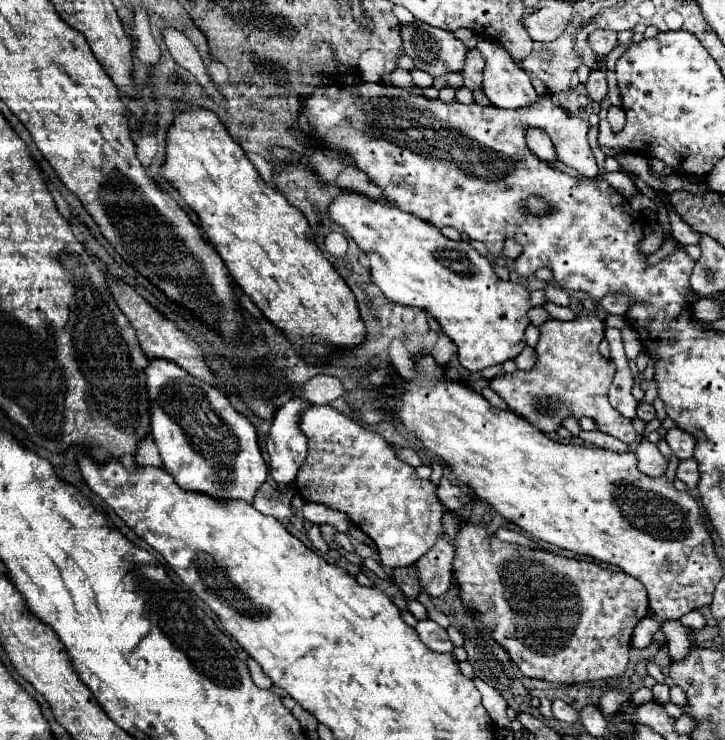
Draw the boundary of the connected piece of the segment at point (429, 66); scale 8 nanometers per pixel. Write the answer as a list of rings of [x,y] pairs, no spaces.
[[[423,21],[401,25],[403,53],[407,53],[417,69],[425,69],[431,75],[443,75],[447,71],[461,71],[465,61],[465,47],[451,31],[431,27]]]

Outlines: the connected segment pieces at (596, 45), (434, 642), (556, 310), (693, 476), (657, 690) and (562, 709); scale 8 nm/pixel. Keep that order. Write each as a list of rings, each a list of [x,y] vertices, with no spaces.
[[[597,29],[589,35],[587,39],[589,47],[593,49],[593,53],[597,55],[607,55],[615,45],[617,45],[617,33],[613,31],[605,31],[605,29]]]
[[[425,619],[417,623],[417,633],[421,637],[421,641],[431,649],[431,651],[439,651],[439,653],[451,653],[453,651],[453,643],[449,641],[449,635],[443,627],[439,627],[435,621]]]
[[[545,303],[543,307],[547,309],[547,313],[549,313],[553,319],[563,319],[563,321],[575,319],[575,313],[573,313],[569,307],[559,307],[559,305],[555,305],[555,303]]]
[[[695,459],[679,461],[679,467],[677,467],[677,479],[681,479],[689,489],[695,489],[695,487],[697,487],[697,483],[699,483],[697,461],[695,461]]]
[[[657,683],[651,690],[655,702],[663,704],[670,701],[670,687],[668,685]]]
[[[555,700],[552,702],[552,712],[557,720],[574,723],[578,719],[577,711],[568,703],[562,700]]]

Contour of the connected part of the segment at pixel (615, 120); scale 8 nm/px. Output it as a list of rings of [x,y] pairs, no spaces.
[[[611,105],[607,109],[607,121],[611,123],[613,131],[621,131],[621,127],[625,127],[625,111],[623,111],[623,107]]]

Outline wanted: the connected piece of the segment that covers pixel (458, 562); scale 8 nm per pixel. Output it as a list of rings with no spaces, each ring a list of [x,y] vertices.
[[[475,525],[461,527],[455,547],[457,555],[453,561],[453,573],[461,587],[463,601],[469,609],[481,613],[483,625],[493,631],[493,637],[507,649],[511,661],[519,665],[525,677],[555,683],[587,683],[617,679],[623,675],[627,669],[631,633],[649,609],[647,591],[641,581],[597,563],[575,561],[565,555],[503,543],[495,535],[487,535],[483,527]]]

